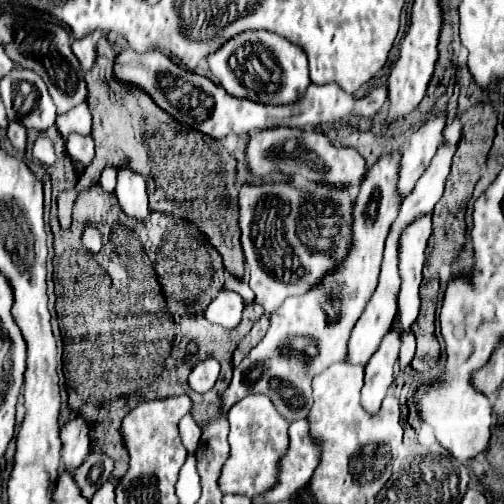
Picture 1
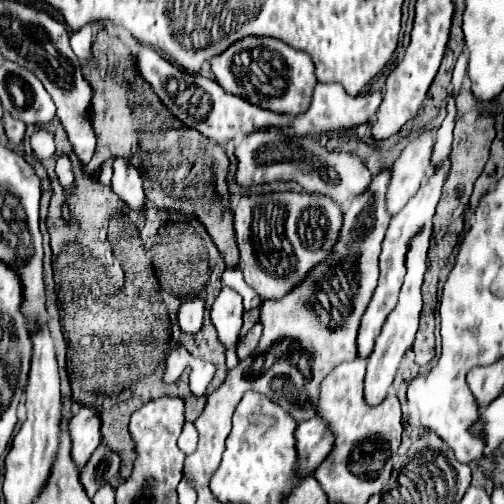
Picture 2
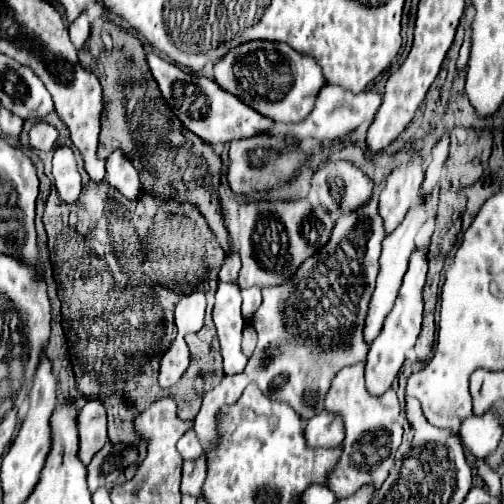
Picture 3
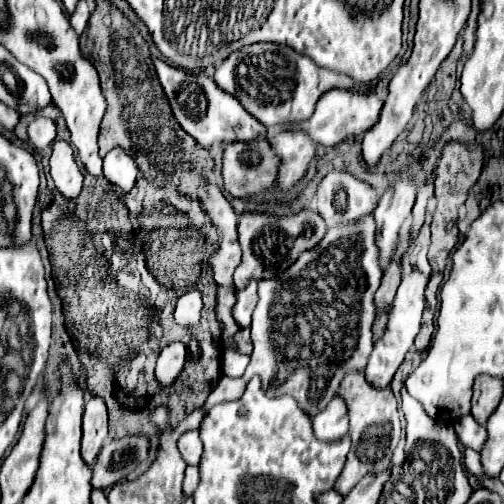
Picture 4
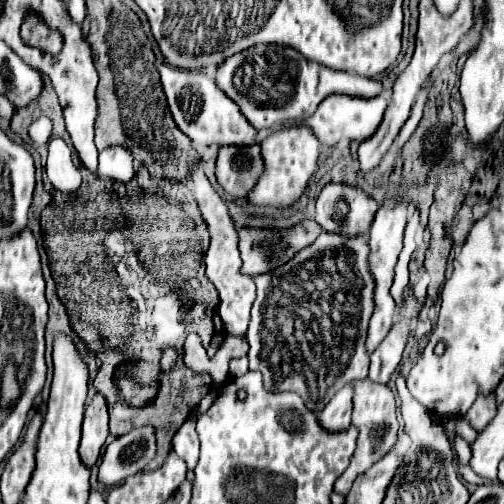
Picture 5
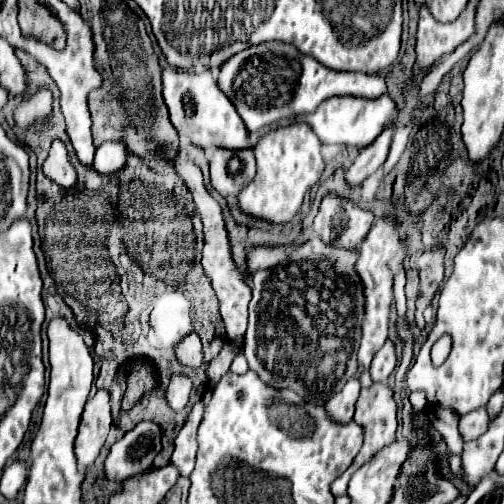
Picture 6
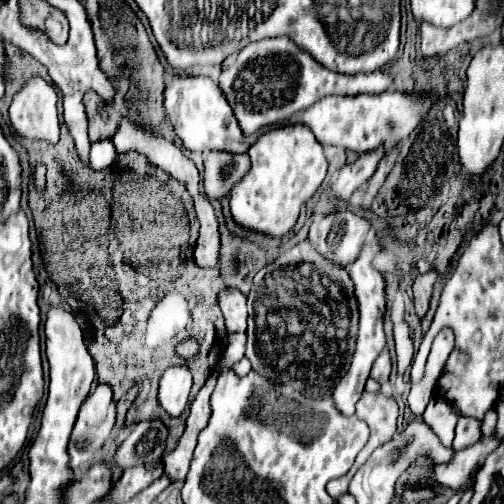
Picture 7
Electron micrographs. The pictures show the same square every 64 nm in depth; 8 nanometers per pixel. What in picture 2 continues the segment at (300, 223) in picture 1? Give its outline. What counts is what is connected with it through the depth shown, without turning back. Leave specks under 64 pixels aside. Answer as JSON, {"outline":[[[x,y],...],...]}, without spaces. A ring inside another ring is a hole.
{"outline":[[[270,192],[270,194],[242,196],[236,208],[234,228],[246,284],[260,294],[262,302],[280,300],[280,296],[286,296],[288,292],[292,292],[292,288],[296,288],[296,284],[302,284],[302,280],[308,278],[308,272],[312,272],[314,264],[320,264],[320,260],[328,258],[328,252],[332,252],[336,244],[336,236],[340,236],[340,224],[342,224],[340,206],[322,194]],[[261,201],[266,202],[266,208],[255,208]]]}

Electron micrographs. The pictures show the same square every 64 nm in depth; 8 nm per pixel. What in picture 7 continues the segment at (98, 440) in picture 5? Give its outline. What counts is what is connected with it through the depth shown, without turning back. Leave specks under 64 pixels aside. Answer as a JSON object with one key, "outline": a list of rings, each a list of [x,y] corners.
{"outline":[[[102,384],[86,398],[80,408],[74,432],[70,436],[68,452],[72,470],[80,470],[102,448],[116,418],[116,404],[112,402],[112,388]]]}

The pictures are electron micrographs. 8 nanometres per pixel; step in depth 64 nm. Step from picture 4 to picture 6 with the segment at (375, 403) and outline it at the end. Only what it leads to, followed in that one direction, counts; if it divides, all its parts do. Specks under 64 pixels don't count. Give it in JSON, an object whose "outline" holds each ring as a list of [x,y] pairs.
{"outline":[[[372,384],[370,388],[362,388],[362,390],[360,390],[360,396],[358,396],[358,400],[356,400],[354,422],[364,428],[364,444],[362,444],[358,456],[354,458],[354,462],[350,464],[350,468],[332,482],[332,494],[334,494],[334,496],[346,494],[346,488],[348,488],[348,482],[350,482],[352,474],[354,474],[360,466],[364,466],[368,460],[372,460],[372,456],[374,456],[380,448],[392,444],[392,442],[396,440],[396,436],[394,436],[394,434],[396,434],[396,426],[398,426],[396,410],[398,410],[398,406],[396,406],[396,402],[394,402],[392,390],[390,390],[388,386],[384,386],[384,384]]]}

